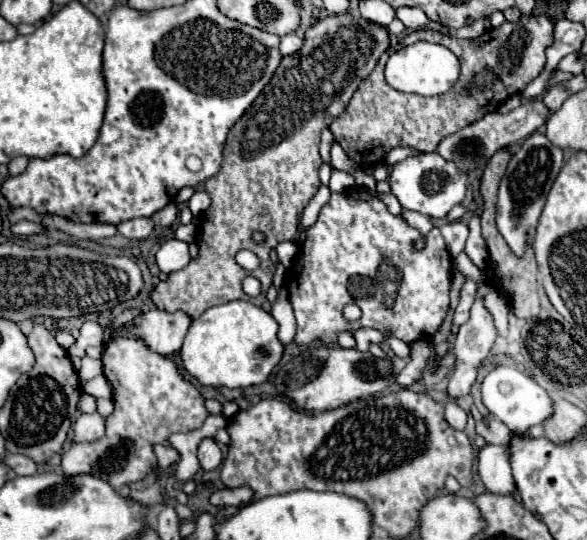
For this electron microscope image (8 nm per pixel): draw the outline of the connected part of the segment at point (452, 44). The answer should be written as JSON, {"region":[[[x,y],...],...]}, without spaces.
{"region":[[[521,16],[519,22],[503,22],[499,28],[487,30],[473,40],[461,40],[445,32],[417,30],[411,34],[411,42],[429,40],[435,44],[447,44],[447,48],[459,58],[461,74],[455,86],[441,96],[417,96],[389,88],[385,84],[383,66],[389,50],[379,58],[375,70],[361,80],[349,106],[337,116],[329,130],[333,140],[341,144],[345,154],[355,160],[361,156],[361,168],[371,170],[377,164],[385,164],[387,154],[395,146],[409,146],[419,152],[435,152],[437,144],[461,130],[463,126],[479,120],[487,112],[497,112],[499,104],[511,94],[521,92],[545,66],[545,48],[553,42],[553,22],[547,16]]]}

